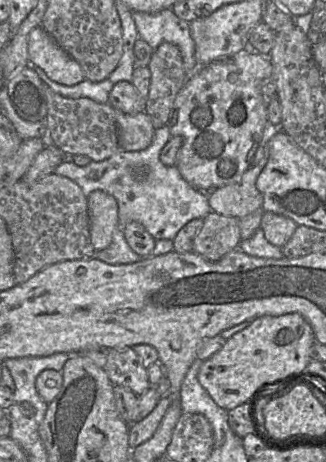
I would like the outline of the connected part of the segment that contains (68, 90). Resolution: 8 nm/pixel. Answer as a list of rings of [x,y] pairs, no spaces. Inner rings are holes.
[[[28,56],[28,65],[30,65],[38,74],[38,76],[56,93],[62,95],[62,96],[66,96],[66,97],[70,97],[70,98],[81,98],[81,97],[87,97],[90,98],[98,103],[108,103],[109,102],[109,94],[114,86],[114,83],[110,80],[110,79],[105,79],[101,82],[93,82],[90,81],[88,79],[84,79],[83,81],[81,81],[80,83],[76,84],[76,85],[72,85],[72,86],[67,86],[67,85],[63,85],[60,83],[57,83],[53,80],[51,80],[46,73],[39,68],[36,65],[30,64],[29,63],[29,56]]]

